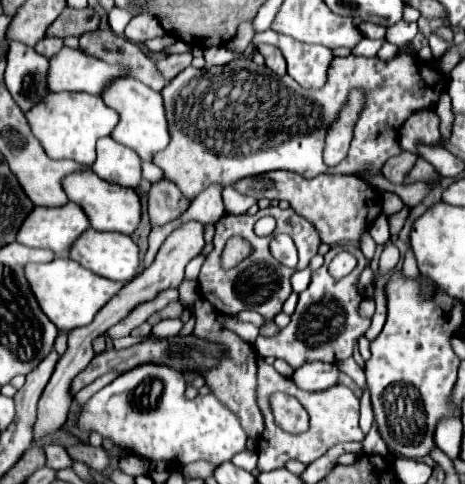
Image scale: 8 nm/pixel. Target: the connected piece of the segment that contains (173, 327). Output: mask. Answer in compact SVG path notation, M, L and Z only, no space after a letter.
M162 320L152 326L152 336L158 336L158 338L176 336L180 332L180 328L182 328L180 320Z

